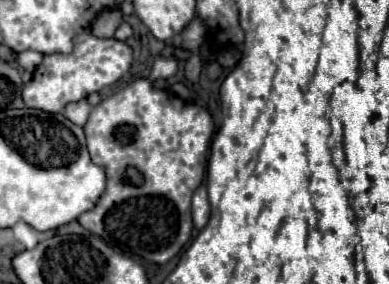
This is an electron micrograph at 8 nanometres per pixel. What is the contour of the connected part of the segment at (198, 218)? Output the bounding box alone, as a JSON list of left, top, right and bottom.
[192,186,210,230]

